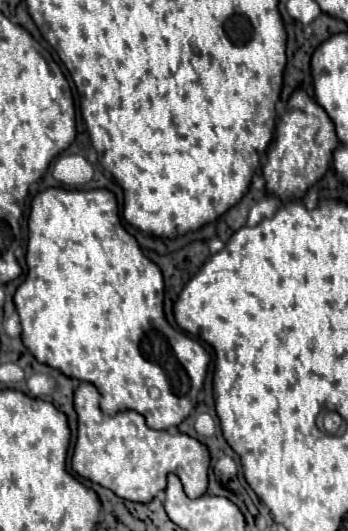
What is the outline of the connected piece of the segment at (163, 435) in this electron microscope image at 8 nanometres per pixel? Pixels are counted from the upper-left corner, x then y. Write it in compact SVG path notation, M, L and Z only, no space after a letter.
M80 383L74 391L74 409L78 415L78 437L72 453L72 469L126 501L148 503L166 487L168 473L180 477L190 499L206 493L208 487L208 451L206 447L184 435L150 429L142 415L122 411L106 417L100 409L100 393L90 383Z

